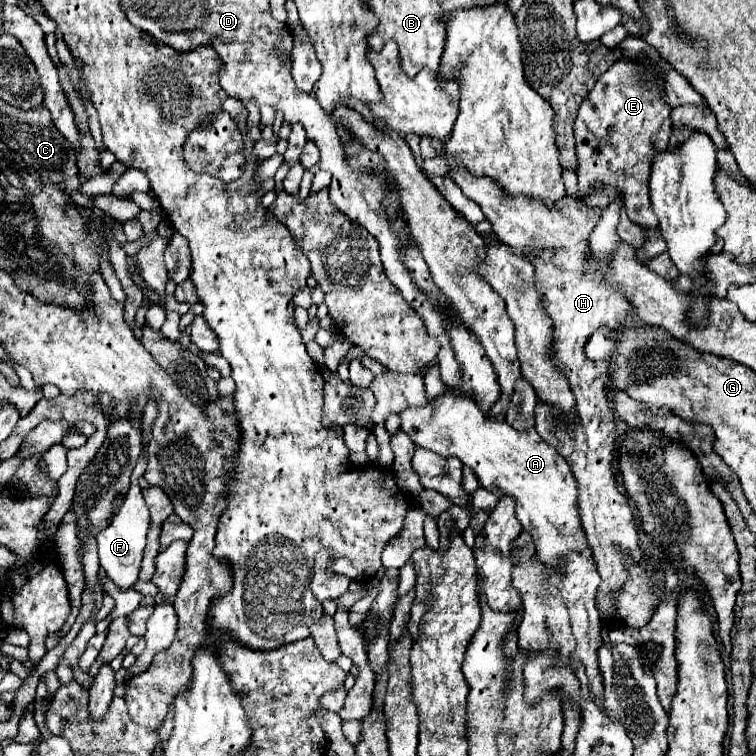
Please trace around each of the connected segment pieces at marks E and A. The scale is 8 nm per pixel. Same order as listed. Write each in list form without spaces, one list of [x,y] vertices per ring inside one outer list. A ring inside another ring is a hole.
[[[647,54],[617,60],[583,100],[575,120],[579,196],[595,184],[615,186],[625,200],[631,222],[643,228],[657,228],[649,202],[649,174],[655,152],[665,150],[671,136],[671,106],[665,104],[665,74]]]
[[[451,390],[443,392],[425,406],[407,408],[399,414],[401,430],[413,444],[427,448],[439,456],[455,456],[469,466],[483,488],[499,488],[501,494],[517,498],[517,518],[525,530],[533,534],[537,558],[561,568],[561,558],[569,558],[573,552],[587,552],[589,540],[581,524],[579,492],[571,468],[541,436],[531,430],[519,432],[505,420],[493,420],[485,416],[471,398],[463,398]]]

